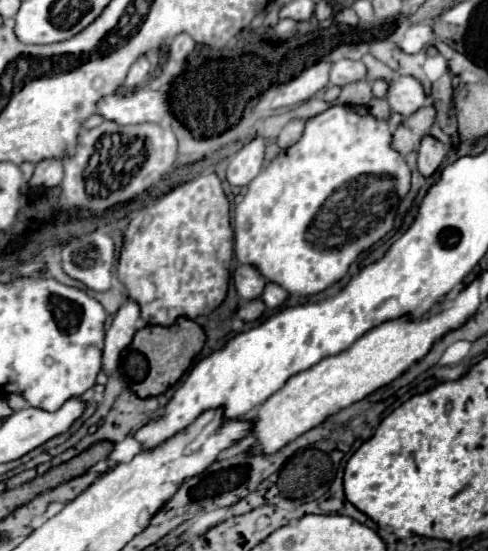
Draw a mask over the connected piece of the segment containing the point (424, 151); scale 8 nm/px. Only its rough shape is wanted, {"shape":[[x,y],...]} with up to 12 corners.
{"shape":[[425,136],[417,158],[419,172],[431,176],[445,158],[443,144]]}

